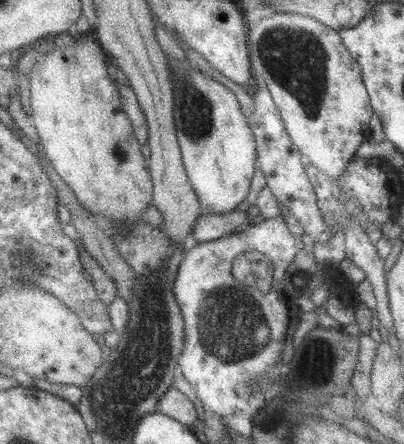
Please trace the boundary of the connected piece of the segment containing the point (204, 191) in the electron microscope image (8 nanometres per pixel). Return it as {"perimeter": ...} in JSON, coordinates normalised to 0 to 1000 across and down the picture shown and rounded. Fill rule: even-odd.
{"perimeter":[[[418,133],[418,153],[428,187],[438,315],[463,396],[490,437],[500,480],[557,482],[579,475],[609,448],[634,383],[636,331],[616,270],[599,257],[584,214],[525,171],[507,169],[470,135],[438,140]]]}

